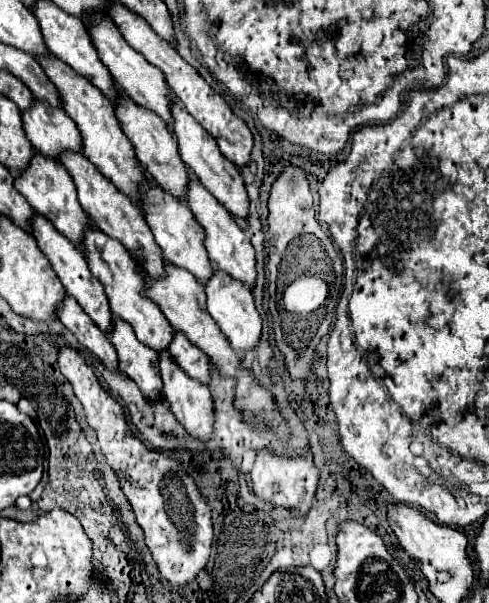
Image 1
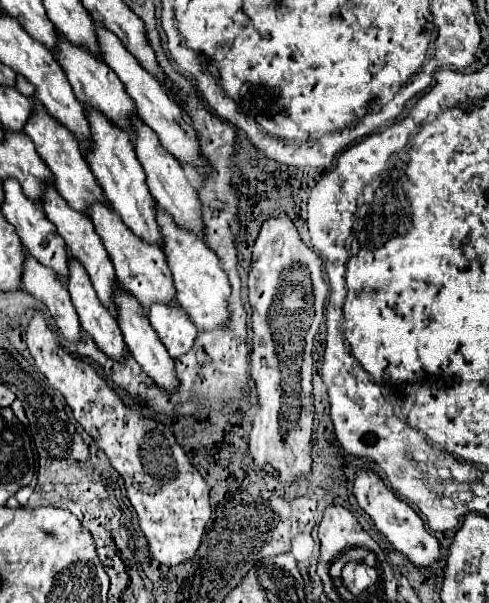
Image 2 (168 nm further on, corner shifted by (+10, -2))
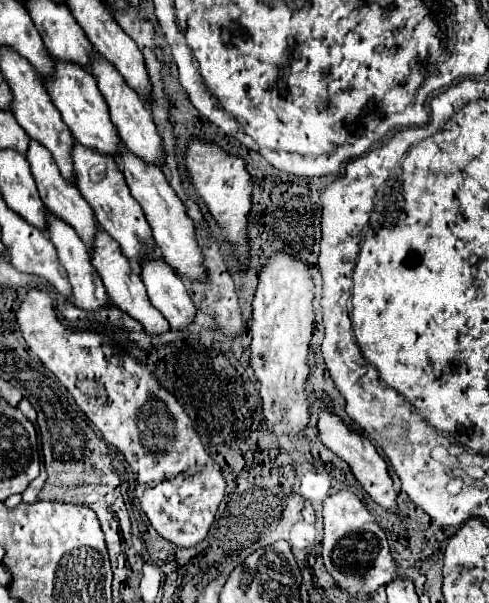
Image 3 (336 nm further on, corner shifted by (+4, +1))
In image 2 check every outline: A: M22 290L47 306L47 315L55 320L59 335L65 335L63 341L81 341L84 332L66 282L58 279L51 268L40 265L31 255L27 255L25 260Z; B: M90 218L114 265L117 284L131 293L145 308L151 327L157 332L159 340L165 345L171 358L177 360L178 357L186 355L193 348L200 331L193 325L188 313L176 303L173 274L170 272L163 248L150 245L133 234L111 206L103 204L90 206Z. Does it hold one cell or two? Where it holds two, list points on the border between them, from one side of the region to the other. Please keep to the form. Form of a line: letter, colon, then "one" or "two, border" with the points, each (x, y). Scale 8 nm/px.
A: one
B: two, border (175, 302), (153, 303), (146, 310)

